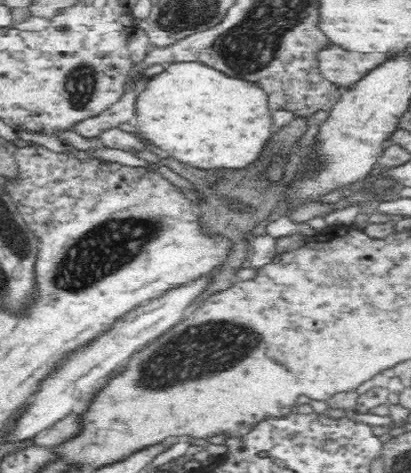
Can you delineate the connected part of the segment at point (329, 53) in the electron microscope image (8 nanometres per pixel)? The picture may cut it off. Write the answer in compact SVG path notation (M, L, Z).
M331 46L320 52L319 59L324 78L346 90L362 80L368 72L384 64L388 54L358 54L346 52L340 46Z

